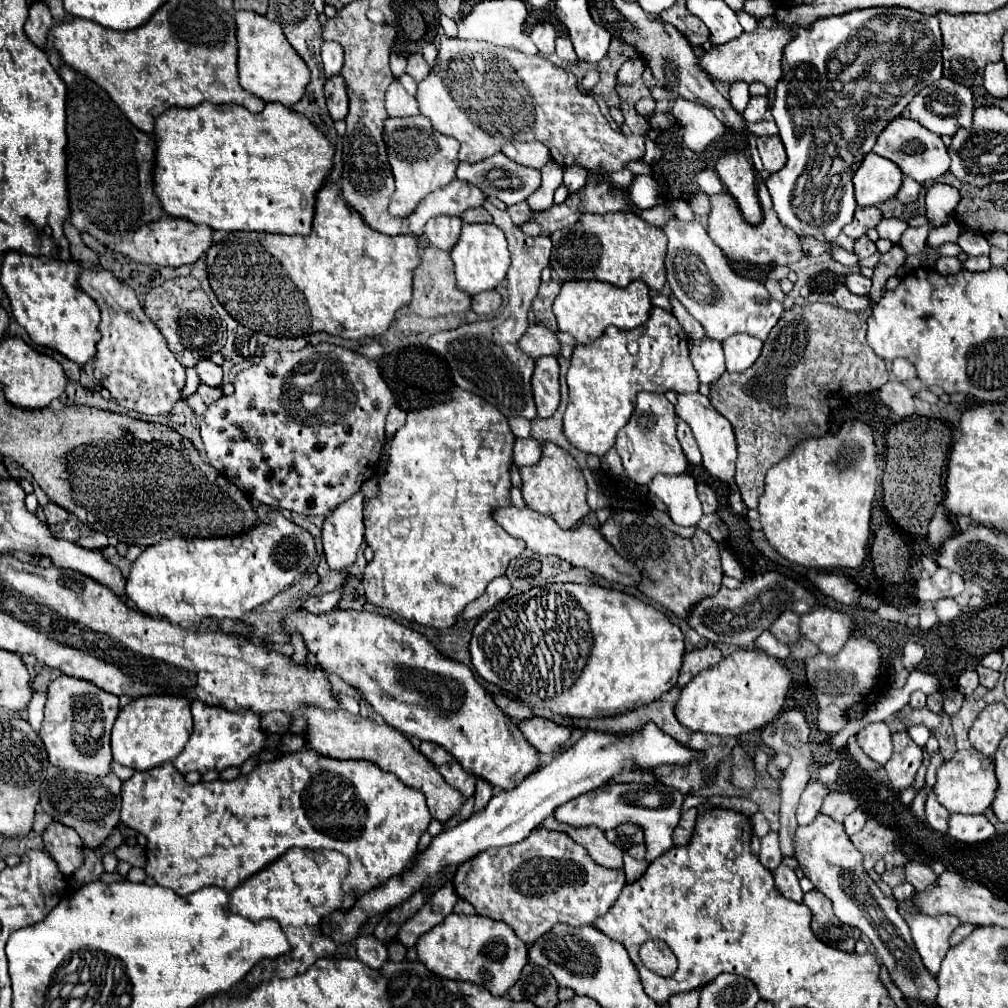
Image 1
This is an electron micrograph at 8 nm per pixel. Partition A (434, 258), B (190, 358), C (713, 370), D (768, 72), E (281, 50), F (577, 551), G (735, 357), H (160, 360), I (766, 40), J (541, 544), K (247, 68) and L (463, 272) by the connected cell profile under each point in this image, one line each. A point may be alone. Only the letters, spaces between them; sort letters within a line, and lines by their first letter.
A
B
C
D I
E K
F J
G
H
L

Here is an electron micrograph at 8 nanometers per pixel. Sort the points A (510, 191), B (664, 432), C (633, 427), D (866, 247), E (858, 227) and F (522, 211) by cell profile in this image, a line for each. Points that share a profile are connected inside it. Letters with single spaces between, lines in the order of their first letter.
A
B C
D
E
F

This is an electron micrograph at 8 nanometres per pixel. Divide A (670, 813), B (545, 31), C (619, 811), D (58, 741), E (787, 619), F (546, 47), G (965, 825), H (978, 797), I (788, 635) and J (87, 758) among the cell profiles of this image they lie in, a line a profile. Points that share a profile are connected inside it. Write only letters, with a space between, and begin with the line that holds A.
A C
B F
D J
E I
G
H

